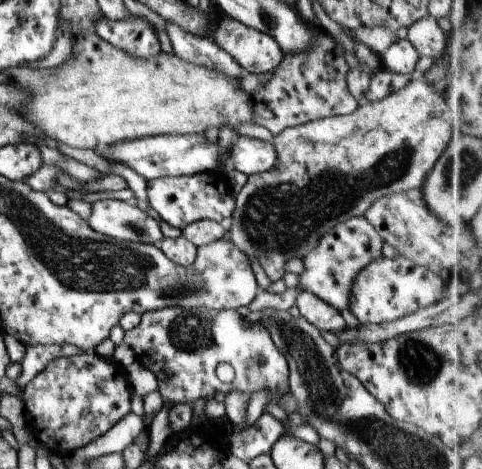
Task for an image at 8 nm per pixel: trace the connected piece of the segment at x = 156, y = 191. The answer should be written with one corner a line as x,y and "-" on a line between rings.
212,170
196,175
166,176
147,182
147,196
152,213
172,227
183,230
196,221
208,219
218,222
232,217
235,195
222,171

